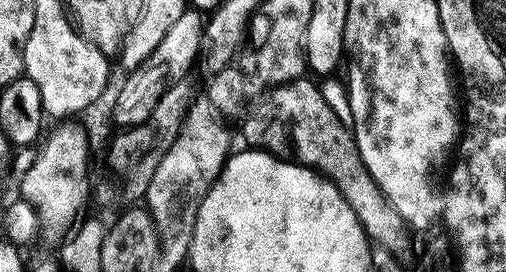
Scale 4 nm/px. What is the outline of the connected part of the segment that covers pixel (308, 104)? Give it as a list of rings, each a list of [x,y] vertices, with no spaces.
[[[310,78],[290,80],[287,84],[278,84],[261,93],[249,105],[251,108],[245,109],[246,117],[242,120],[243,138],[250,143],[247,145],[251,149],[267,152],[283,160],[295,160],[333,180],[345,193],[345,203],[352,206],[367,237],[386,246],[395,246],[402,240],[398,227],[403,227],[404,221],[386,201],[385,194],[379,190],[372,174],[368,174],[351,131],[333,113],[332,106],[322,97],[319,85],[314,85],[310,80],[314,81]]]

